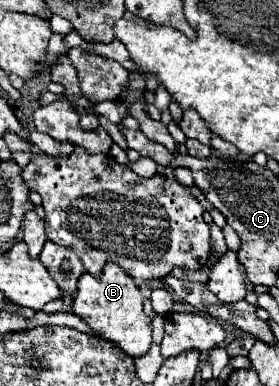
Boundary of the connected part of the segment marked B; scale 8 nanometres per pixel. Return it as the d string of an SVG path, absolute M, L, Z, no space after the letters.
M107 263L101 275L83 273L73 299L73 313L93 327L101 337L115 341L129 357L141 357L151 347L151 319L143 311L143 297L133 277L115 263Z

